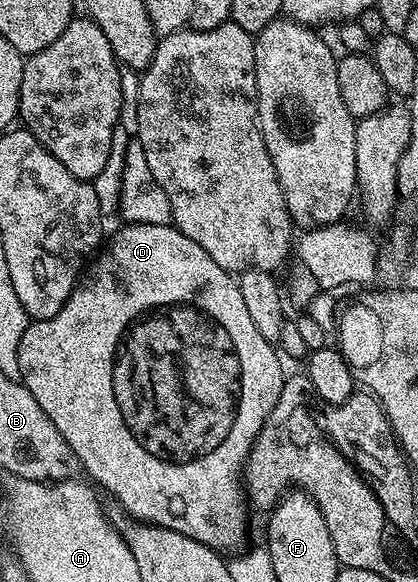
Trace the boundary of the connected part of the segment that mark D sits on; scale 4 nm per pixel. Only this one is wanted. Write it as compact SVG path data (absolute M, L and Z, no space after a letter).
M125 224L122 227L109 250L102 249L92 259L60 312L50 318L30 321L26 326L23 340L19 340L20 382L28 388L31 396L35 396L35 400L39 400L39 408L51 416L51 424L59 428L63 440L67 440L71 452L75 452L81 461L82 471L86 475L89 473L130 518L183 532L183 536L191 536L191 540L199 540L199 544L218 552L240 551L246 545L250 514L243 493L243 471L253 441L259 436L271 408L275 408L275 400L279 400L283 381L282 359L274 343L267 341L251 324L247 304L243 304L243 296L239 296L234 275L219 268L219 264L215 264L215 260L211 260L195 240L187 240L187 236L172 224Z

